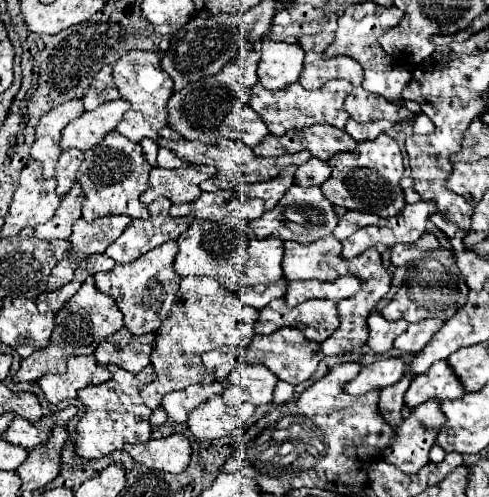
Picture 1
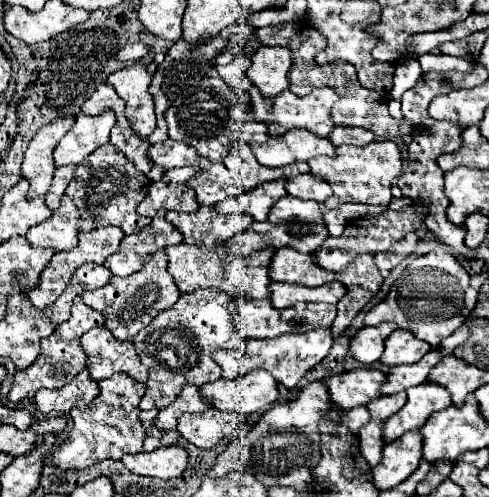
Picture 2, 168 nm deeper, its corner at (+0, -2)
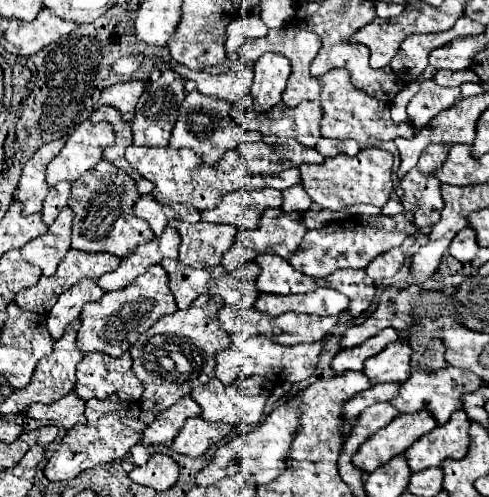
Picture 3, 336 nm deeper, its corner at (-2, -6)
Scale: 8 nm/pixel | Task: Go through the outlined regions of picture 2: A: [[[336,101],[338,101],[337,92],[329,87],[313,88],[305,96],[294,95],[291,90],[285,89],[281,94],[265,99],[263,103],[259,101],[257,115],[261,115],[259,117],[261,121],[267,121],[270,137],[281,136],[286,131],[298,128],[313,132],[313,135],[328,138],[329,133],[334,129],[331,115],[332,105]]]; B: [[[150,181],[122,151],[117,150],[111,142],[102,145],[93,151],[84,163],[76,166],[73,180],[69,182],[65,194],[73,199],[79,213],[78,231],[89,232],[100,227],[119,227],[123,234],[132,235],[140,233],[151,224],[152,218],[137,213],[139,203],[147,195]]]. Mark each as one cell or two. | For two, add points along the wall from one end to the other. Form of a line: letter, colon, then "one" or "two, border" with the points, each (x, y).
A: one
B: one

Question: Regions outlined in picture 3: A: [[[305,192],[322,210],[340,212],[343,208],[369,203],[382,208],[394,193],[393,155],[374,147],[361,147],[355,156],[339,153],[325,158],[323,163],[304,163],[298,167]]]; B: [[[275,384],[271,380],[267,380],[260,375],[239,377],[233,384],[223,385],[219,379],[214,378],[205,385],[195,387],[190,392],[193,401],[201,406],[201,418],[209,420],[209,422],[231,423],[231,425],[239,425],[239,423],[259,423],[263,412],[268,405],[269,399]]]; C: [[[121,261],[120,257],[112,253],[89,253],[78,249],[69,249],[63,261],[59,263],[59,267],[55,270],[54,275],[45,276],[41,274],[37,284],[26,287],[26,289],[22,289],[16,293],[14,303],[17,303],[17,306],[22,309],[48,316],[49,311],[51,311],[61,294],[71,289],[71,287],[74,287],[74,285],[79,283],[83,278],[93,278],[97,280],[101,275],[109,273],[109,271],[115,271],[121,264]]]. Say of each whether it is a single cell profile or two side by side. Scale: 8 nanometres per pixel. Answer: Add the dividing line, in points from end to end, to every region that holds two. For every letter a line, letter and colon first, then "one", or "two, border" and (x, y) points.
A: one
B: one
C: one

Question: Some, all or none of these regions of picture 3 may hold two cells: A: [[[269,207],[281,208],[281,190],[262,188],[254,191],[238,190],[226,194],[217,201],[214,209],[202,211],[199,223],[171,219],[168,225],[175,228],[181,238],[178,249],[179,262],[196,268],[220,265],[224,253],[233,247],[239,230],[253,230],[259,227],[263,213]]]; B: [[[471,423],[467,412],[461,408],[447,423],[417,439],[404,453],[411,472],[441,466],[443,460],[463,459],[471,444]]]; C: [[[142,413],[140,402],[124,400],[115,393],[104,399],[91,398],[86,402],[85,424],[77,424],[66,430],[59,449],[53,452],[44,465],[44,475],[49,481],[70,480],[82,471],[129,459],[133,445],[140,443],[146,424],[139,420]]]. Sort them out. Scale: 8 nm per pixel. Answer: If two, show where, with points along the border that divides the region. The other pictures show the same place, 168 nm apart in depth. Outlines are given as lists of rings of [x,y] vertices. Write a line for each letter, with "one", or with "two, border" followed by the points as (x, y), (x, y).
A: two, border (201, 220), (230, 224), (239, 229)
B: one
C: one

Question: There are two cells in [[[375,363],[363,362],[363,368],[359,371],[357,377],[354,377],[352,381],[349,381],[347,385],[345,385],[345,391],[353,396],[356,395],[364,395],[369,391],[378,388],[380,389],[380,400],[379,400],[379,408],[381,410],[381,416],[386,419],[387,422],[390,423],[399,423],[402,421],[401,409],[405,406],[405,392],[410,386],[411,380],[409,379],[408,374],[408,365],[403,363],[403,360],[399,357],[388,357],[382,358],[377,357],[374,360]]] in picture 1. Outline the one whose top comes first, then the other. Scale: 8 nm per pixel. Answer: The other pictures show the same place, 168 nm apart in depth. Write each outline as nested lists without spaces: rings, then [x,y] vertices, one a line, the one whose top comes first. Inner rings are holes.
[[[377,357],[375,363],[363,362],[363,368],[357,377],[345,385],[345,391],[353,396],[364,395],[378,388],[383,390],[396,384],[403,376],[408,375],[408,365],[399,357]]]
[[[409,374],[403,376],[396,384],[380,390],[379,408],[381,416],[390,423],[399,423],[402,421],[401,409],[405,406],[405,392],[410,386],[411,380]]]

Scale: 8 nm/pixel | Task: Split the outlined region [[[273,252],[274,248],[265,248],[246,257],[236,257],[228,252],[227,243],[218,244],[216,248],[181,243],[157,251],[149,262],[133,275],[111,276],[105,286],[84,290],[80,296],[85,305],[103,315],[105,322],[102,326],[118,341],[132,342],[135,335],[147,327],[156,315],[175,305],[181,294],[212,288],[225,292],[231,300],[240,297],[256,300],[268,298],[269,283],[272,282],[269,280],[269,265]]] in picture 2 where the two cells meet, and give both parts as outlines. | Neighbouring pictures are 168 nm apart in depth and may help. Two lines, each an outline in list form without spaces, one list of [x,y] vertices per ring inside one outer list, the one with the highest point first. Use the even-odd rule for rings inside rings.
[[[185,243],[166,247],[168,271],[173,276],[175,285],[181,294],[193,293],[197,289],[212,288],[225,292],[236,300],[240,297],[247,299],[266,299],[269,295],[269,265],[273,258],[274,248],[265,248],[251,255],[238,256],[228,252],[227,243],[218,244],[216,248],[191,246]]]
[[[165,250],[154,253],[149,262],[133,275],[111,276],[109,283],[100,289],[84,290],[80,293],[85,305],[103,315],[105,322],[102,326],[122,342],[132,342],[135,335],[147,327],[156,315],[175,305],[180,295],[179,288],[168,271],[168,257]]]

